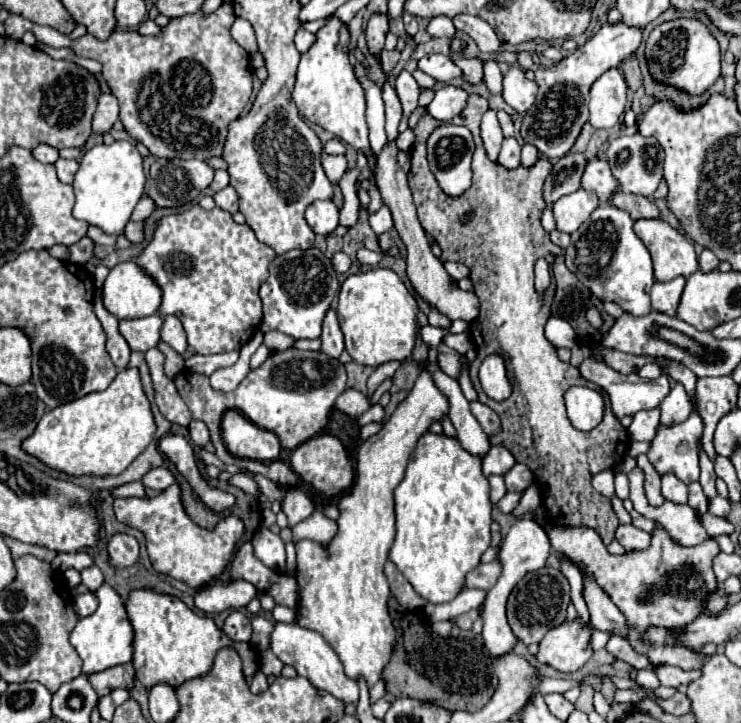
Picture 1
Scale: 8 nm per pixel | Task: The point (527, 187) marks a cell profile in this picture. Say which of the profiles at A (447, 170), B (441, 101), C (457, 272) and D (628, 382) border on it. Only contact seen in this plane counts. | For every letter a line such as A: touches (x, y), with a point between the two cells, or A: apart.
A: touches (470, 164)
B: touches (463, 108)
C: touches (461, 263)
D: touches (589, 380)

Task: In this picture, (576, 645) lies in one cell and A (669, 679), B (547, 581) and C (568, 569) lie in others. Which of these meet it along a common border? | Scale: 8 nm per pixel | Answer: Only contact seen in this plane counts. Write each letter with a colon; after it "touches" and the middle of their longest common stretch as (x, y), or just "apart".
A: apart
B: touches (552, 629)
C: touches (582, 625)

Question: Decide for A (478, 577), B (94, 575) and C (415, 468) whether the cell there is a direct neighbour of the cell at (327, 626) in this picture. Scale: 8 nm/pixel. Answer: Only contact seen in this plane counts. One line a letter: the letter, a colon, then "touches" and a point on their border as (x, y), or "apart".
A: apart
B: apart
C: touches (395, 488)

